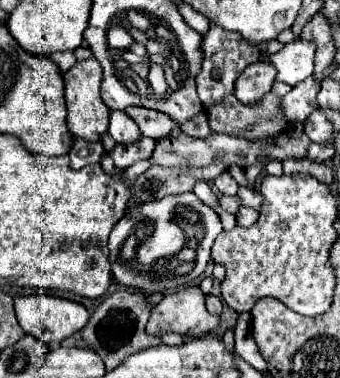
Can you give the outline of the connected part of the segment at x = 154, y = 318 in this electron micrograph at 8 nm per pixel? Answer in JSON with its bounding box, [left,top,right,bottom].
[147,288,219,338]

